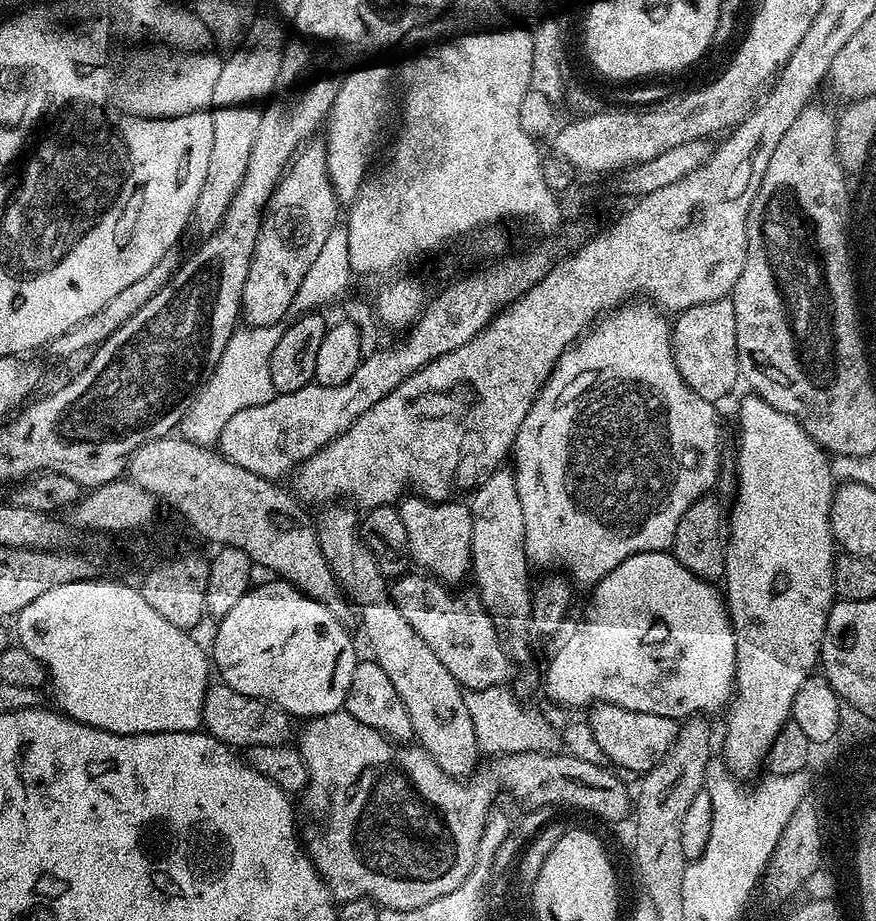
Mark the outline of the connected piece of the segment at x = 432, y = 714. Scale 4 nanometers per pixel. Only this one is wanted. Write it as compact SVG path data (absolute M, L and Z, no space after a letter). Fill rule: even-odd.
M403 623L400 632L398 640L402 646L386 647L376 659L382 670L386 670L390 682L394 682L410 714L415 739L419 747L429 752L444 772L457 778L471 777L475 773L472 771L476 768L476 759L482 756L482 751L476 740L474 722L471 721L462 685L454 679L450 670L446 670L438 654L426 646L424 639L411 626Z

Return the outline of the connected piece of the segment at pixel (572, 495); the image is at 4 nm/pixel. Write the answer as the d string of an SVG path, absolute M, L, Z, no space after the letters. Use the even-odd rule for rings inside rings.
M625 302L619 308L607 313L603 318L596 321L594 327L587 334L580 337L575 345L565 352L564 357L556 364L556 369L553 370L552 375L544 383L544 387L540 389L536 400L530 406L530 410L526 414L526 418L522 422L522 426L516 435L516 442L514 445L514 460L516 456L516 468L514 467L514 475L516 477L516 489L518 496L523 506L524 514L524 552L528 555L529 561L533 565L536 564L565 564L566 567L572 571L571 579L577 585L588 584L587 586L595 586L602 577L610 574L610 570L614 570L622 562L626 562L626 558L630 558L639 552L662 552L671 545L674 534L678 530L678 522L682 518L682 514L686 514L686 510L690 510L690 506L698 497L705 495L709 491L708 488L716 480L716 475L720 472L720 416L716 413L717 405L713 401L702 398L698 394L694 394L694 390L690 390L690 386L686 384L682 378L682 374L678 370L678 366L672 357L672 327L669 317L655 303L652 302Z

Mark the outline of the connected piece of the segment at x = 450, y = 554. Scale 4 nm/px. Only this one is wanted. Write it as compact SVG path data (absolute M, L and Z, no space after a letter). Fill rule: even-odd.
M408 494L398 504L402 526L406 526L408 535L407 555L412 555L425 573L449 586L464 575L467 577L472 566L472 514L467 503L460 503L464 502L437 502Z

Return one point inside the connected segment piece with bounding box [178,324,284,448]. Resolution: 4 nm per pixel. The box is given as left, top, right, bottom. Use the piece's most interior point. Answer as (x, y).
(242, 378)

